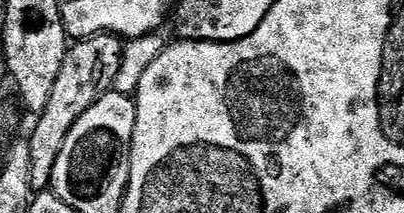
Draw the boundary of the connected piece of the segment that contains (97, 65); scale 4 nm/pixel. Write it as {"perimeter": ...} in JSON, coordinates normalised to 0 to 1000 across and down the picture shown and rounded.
{"perimeter":[[[238,160],[171,211],[153,282],[153,324],[144,333],[144,376],[134,390],[134,432],[124,432],[114,507],[87,559],[89,596],[79,634],[64,648],[74,695],[74,864],[82,897],[109,901],[121,887],[134,751],[144,751],[144,714],[153,714],[153,676],[163,676],[173,601],[183,601],[203,526],[233,507],[233,488],[243,488],[243,469],[285,408],[304,258],[307,197],[285,160]]]}

